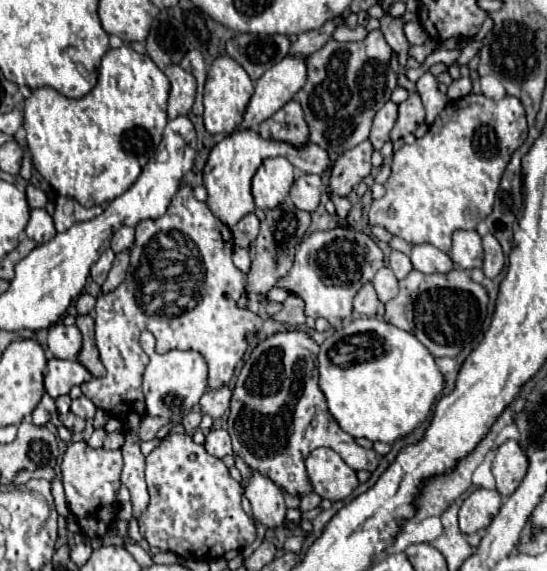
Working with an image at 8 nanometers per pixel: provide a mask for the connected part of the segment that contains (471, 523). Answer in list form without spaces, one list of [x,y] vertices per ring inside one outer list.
[[[477,489],[473,491],[461,505],[459,511],[459,527],[463,533],[477,533],[481,529],[485,529],[491,523],[491,517],[495,517],[495,513],[499,513],[499,493],[495,489]]]

